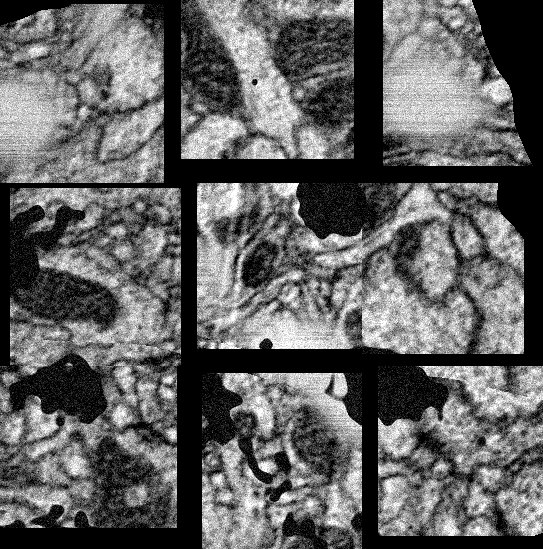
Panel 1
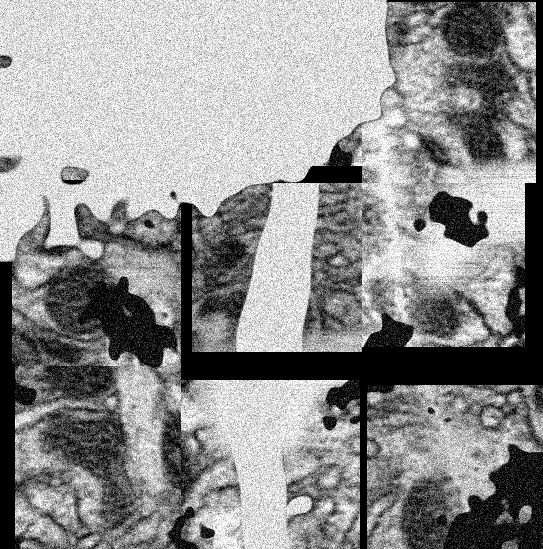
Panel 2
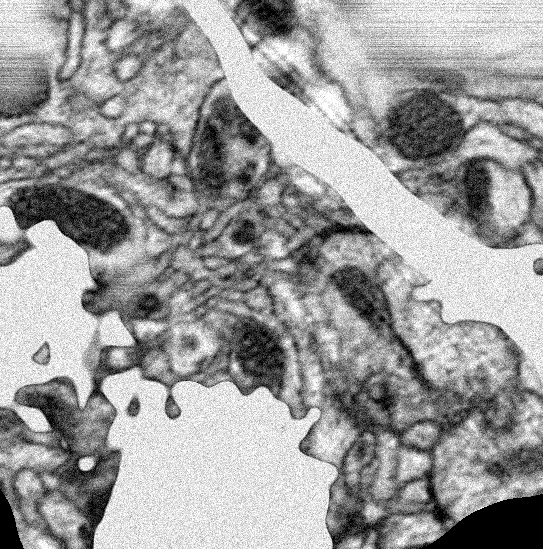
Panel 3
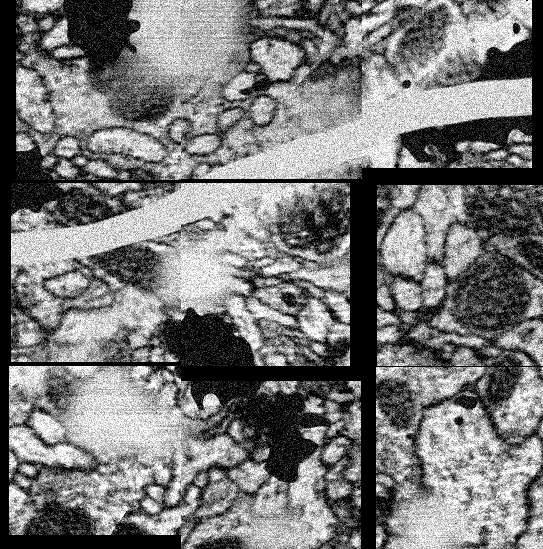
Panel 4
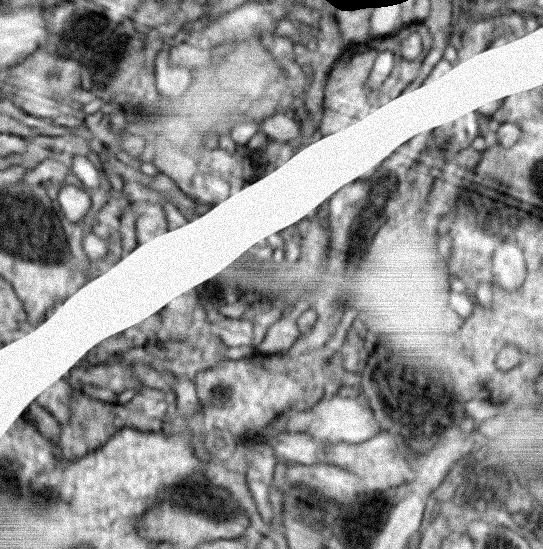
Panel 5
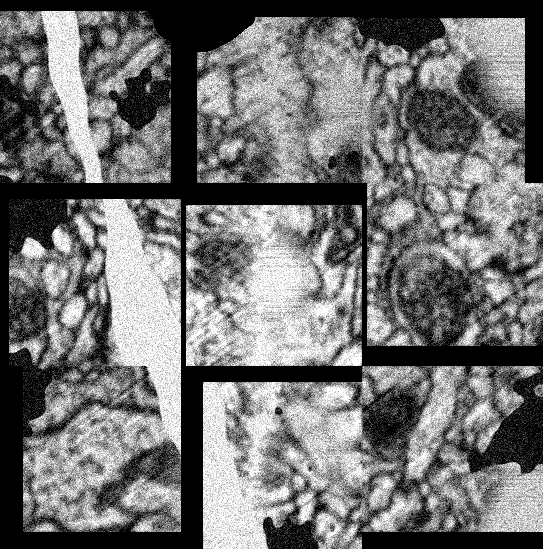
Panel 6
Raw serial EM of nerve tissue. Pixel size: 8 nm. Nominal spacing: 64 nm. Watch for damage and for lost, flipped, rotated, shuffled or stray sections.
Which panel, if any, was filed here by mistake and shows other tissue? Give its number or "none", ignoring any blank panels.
none

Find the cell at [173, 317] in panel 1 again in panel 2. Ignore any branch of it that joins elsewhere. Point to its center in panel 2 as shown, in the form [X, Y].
[354, 249]

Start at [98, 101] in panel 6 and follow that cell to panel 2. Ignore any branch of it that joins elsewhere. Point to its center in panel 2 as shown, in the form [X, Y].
[515, 146]

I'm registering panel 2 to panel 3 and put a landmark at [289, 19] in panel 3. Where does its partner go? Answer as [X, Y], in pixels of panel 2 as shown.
[170, 433]

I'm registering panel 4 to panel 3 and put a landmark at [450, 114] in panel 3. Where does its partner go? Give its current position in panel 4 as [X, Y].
[520, 293]

